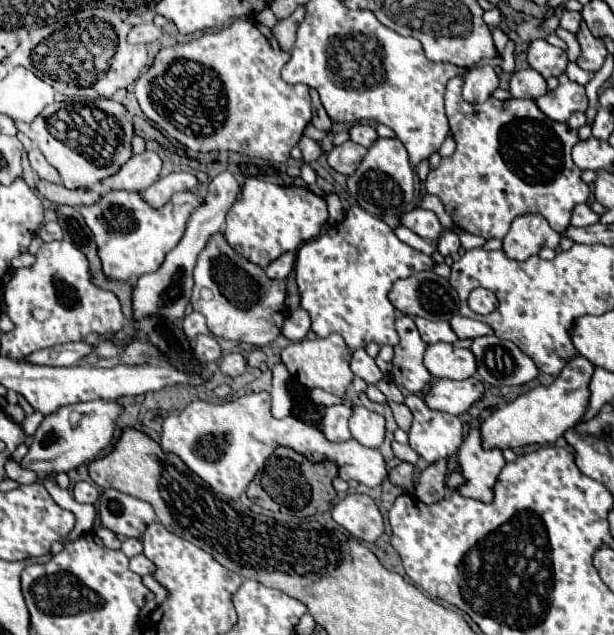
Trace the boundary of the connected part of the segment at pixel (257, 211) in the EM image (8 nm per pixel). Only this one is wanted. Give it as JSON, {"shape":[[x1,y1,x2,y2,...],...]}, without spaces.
{"shape":[[255,177,247,179,241,197,227,213,227,225,223,231,225,241,241,253,247,261,267,267,269,263,281,257,287,251,297,251,303,243,317,237,327,223,327,201,303,187,279,187,269,181,259,181]]}

